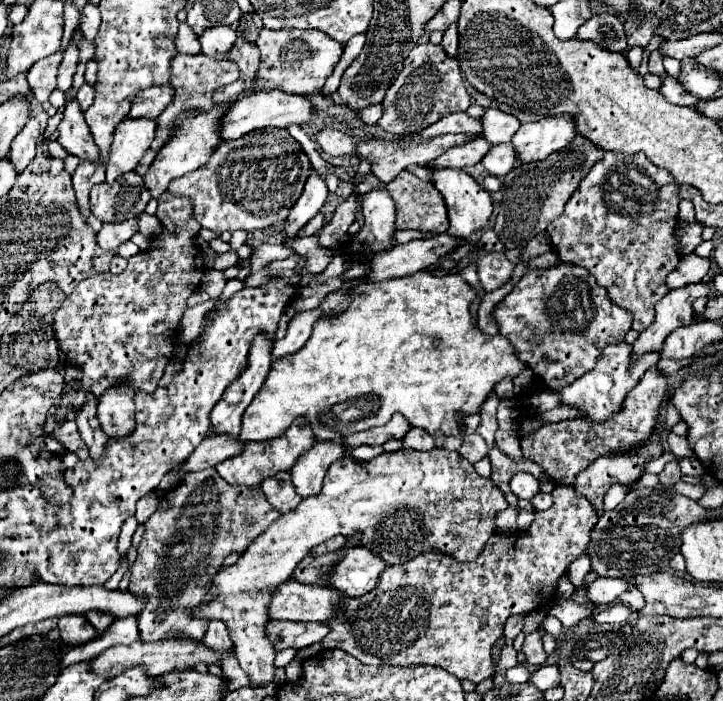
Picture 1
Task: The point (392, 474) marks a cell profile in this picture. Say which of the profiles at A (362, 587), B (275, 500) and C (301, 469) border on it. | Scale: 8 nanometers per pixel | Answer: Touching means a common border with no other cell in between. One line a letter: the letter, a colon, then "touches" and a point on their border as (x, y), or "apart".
A: touches (374, 552)
B: touches (293, 509)
C: touches (323, 479)

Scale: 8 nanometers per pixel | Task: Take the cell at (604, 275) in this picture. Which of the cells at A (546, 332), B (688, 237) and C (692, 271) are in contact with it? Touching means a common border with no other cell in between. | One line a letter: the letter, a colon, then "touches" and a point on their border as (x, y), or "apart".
A: touches (602, 287)
B: touches (676, 239)
C: touches (671, 271)

